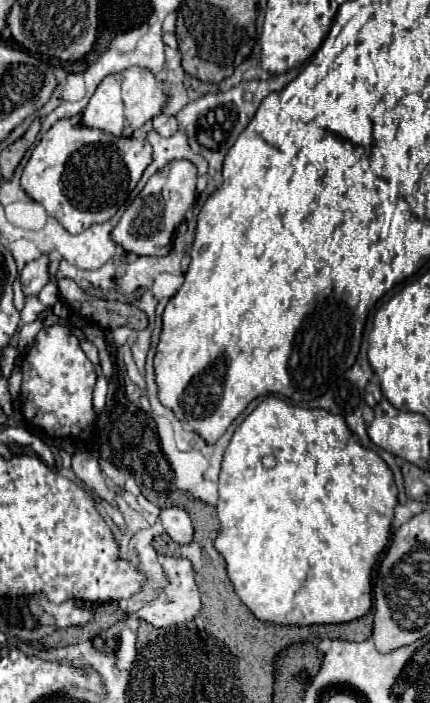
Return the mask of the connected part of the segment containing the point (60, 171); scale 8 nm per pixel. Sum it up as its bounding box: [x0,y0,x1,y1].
[20,119,152,235]

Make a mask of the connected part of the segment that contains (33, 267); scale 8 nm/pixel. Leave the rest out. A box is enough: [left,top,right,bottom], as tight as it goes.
[20,253,50,295]

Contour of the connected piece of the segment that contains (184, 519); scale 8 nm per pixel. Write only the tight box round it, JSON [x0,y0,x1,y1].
[160,507,194,545]

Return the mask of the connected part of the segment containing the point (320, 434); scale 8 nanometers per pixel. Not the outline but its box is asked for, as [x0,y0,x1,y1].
[214,395,398,625]

